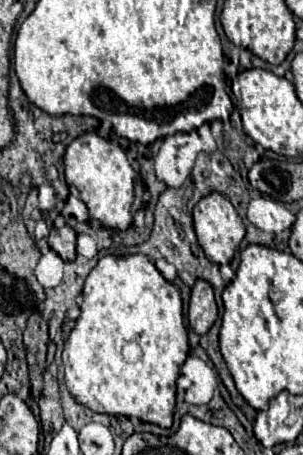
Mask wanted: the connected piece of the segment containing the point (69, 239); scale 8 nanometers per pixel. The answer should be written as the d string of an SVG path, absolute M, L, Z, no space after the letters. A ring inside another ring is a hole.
M70 226L52 228L48 236L50 248L54 248L62 260L74 260L76 258L76 232Z

